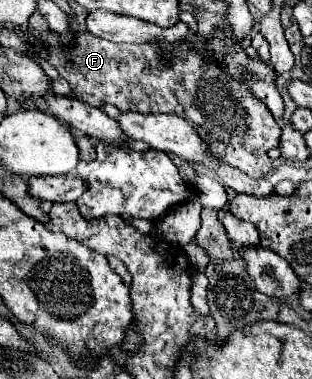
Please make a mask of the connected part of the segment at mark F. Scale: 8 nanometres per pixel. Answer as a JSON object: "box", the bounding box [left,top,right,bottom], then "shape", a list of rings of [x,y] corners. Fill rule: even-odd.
{"box":[35,33,279,179],"shape":[[[79,33],[75,35],[73,41],[69,41],[67,45],[61,45],[59,49],[37,49],[35,55],[41,57],[43,61],[51,63],[59,75],[63,79],[69,81],[73,93],[77,99],[81,99],[87,105],[95,105],[95,107],[103,107],[105,103],[115,105],[121,113],[127,111],[151,111],[151,113],[171,113],[171,115],[179,115],[183,119],[187,119],[199,133],[203,133],[203,139],[207,139],[207,143],[211,143],[211,151],[215,151],[215,155],[219,155],[219,159],[223,159],[225,163],[231,163],[233,167],[241,169],[243,173],[251,175],[253,179],[265,177],[271,169],[273,169],[273,161],[269,159],[267,151],[279,145],[279,125],[275,123],[275,119],[269,115],[267,107],[263,103],[259,103],[259,99],[255,99],[255,95],[251,95],[251,91],[247,91],[247,85],[231,79],[219,63],[213,63],[213,53],[203,49],[203,47],[189,47],[189,45],[203,45],[205,37],[203,35],[193,35],[191,43],[175,43],[175,49],[171,53],[171,61],[165,63],[161,59],[161,51],[159,47],[155,47],[153,43],[147,45],[123,45],[123,43],[111,43],[107,39],[99,39],[95,35],[87,33]]]}

